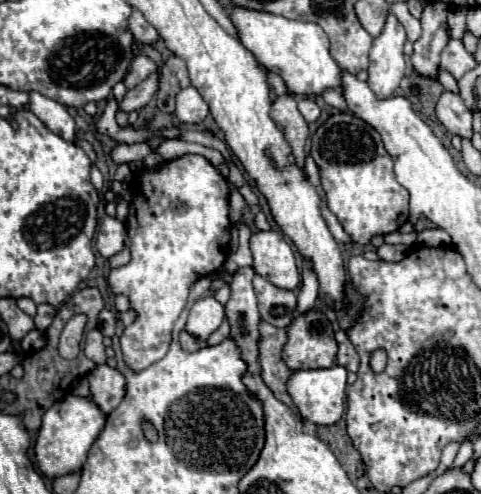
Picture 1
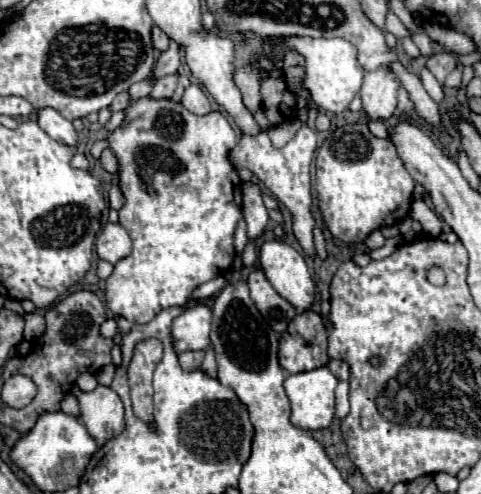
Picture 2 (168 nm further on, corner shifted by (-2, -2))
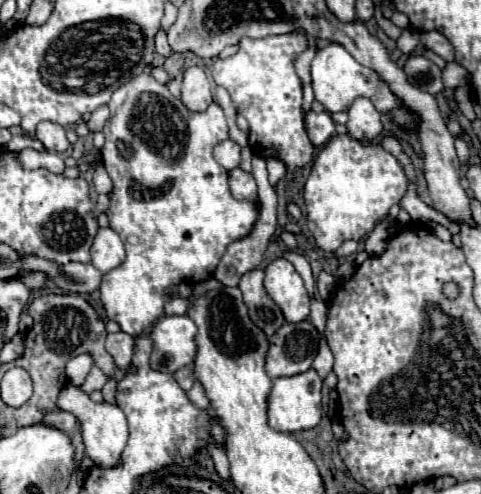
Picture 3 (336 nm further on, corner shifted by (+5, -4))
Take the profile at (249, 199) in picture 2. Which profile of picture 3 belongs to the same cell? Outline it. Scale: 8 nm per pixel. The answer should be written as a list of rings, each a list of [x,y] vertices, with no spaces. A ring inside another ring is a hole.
[[[241,168],[229,172],[229,188],[237,200],[257,202],[257,184],[251,174],[243,172]]]

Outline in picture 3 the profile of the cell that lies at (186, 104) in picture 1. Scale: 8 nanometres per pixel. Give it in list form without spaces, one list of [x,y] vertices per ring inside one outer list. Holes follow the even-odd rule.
[[[197,66],[187,68],[183,76],[183,86],[181,86],[181,102],[191,112],[203,112],[213,102],[209,88],[211,88],[209,78],[201,68]]]

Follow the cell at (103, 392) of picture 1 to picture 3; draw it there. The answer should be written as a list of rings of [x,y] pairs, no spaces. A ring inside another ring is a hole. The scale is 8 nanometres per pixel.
[[[67,384],[57,400],[57,406],[65,412],[71,412],[79,424],[81,424],[81,438],[85,444],[85,454],[99,466],[115,466],[119,462],[119,456],[127,444],[127,420],[123,410],[117,404],[109,404],[109,402],[93,402],[83,390],[79,390],[73,384]]]

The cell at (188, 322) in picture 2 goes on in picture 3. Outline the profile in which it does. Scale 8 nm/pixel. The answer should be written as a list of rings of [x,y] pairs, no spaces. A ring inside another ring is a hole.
[[[163,316],[153,330],[153,370],[169,372],[191,364],[197,354],[197,326],[189,316]]]

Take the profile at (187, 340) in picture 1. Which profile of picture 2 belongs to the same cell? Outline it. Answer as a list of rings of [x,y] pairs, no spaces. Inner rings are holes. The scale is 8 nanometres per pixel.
[[[198,350],[198,352],[182,352],[178,356],[180,360],[180,366],[184,370],[192,370],[192,368],[200,368],[202,366],[202,360],[204,360],[204,352]]]

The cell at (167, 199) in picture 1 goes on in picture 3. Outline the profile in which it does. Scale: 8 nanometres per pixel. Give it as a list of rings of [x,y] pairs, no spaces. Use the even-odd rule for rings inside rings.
[[[149,68],[133,78],[133,82],[115,90],[109,102],[111,118],[103,128],[105,144],[101,148],[103,166],[113,180],[111,206],[107,210],[109,226],[125,242],[127,258],[121,266],[103,274],[99,290],[107,318],[115,320],[127,334],[141,334],[165,314],[163,306],[171,300],[169,290],[173,286],[181,282],[197,284],[211,278],[227,246],[233,240],[245,238],[257,220],[257,204],[231,196],[229,172],[213,158],[215,144],[229,138],[223,110],[211,104],[205,112],[189,112],[179,98],[169,94],[165,84],[149,76]]]

